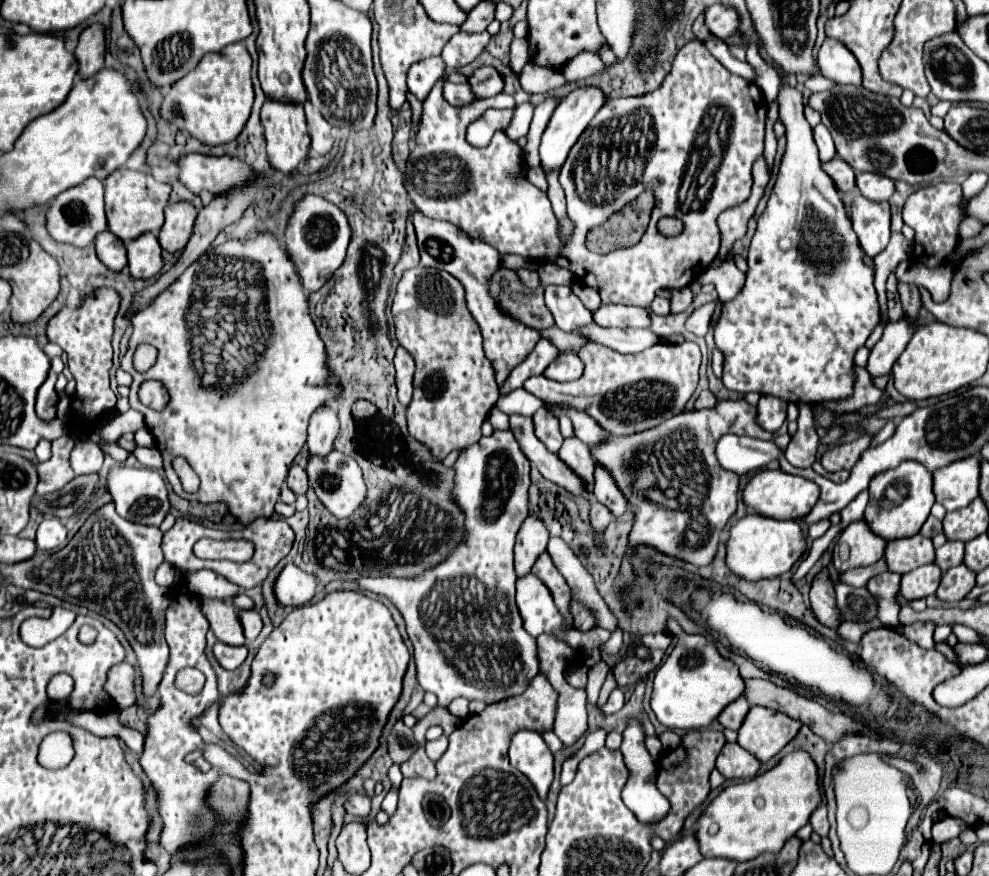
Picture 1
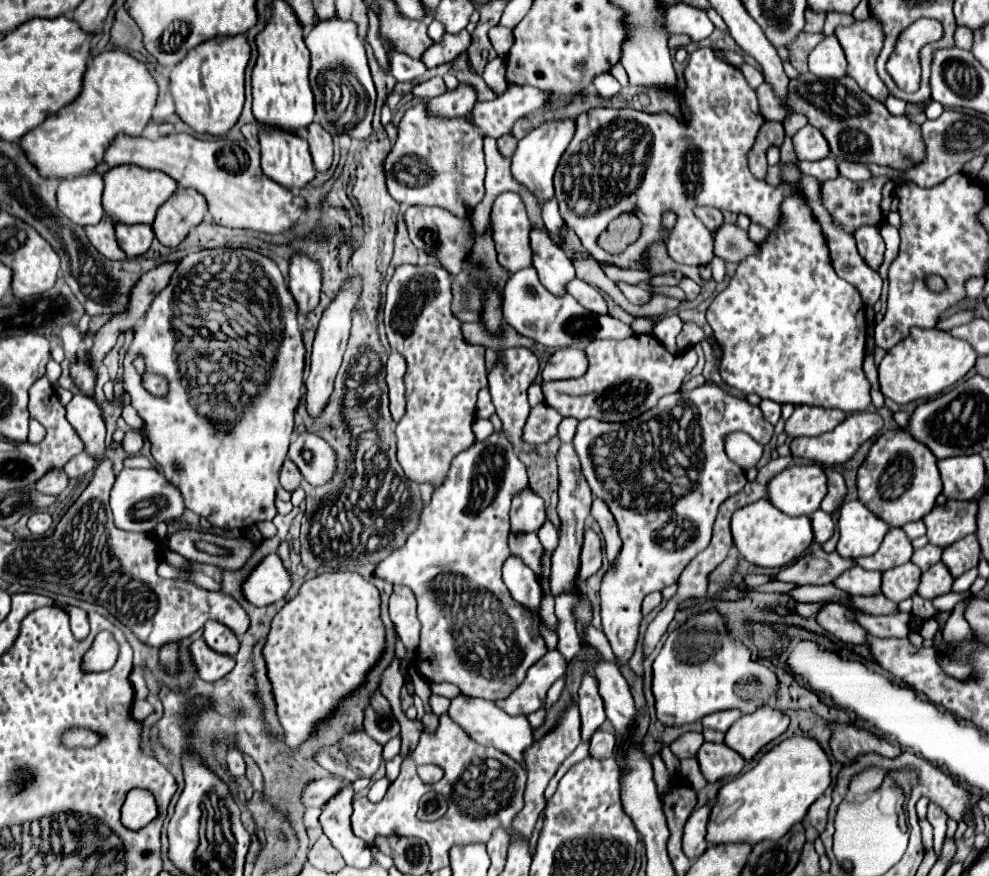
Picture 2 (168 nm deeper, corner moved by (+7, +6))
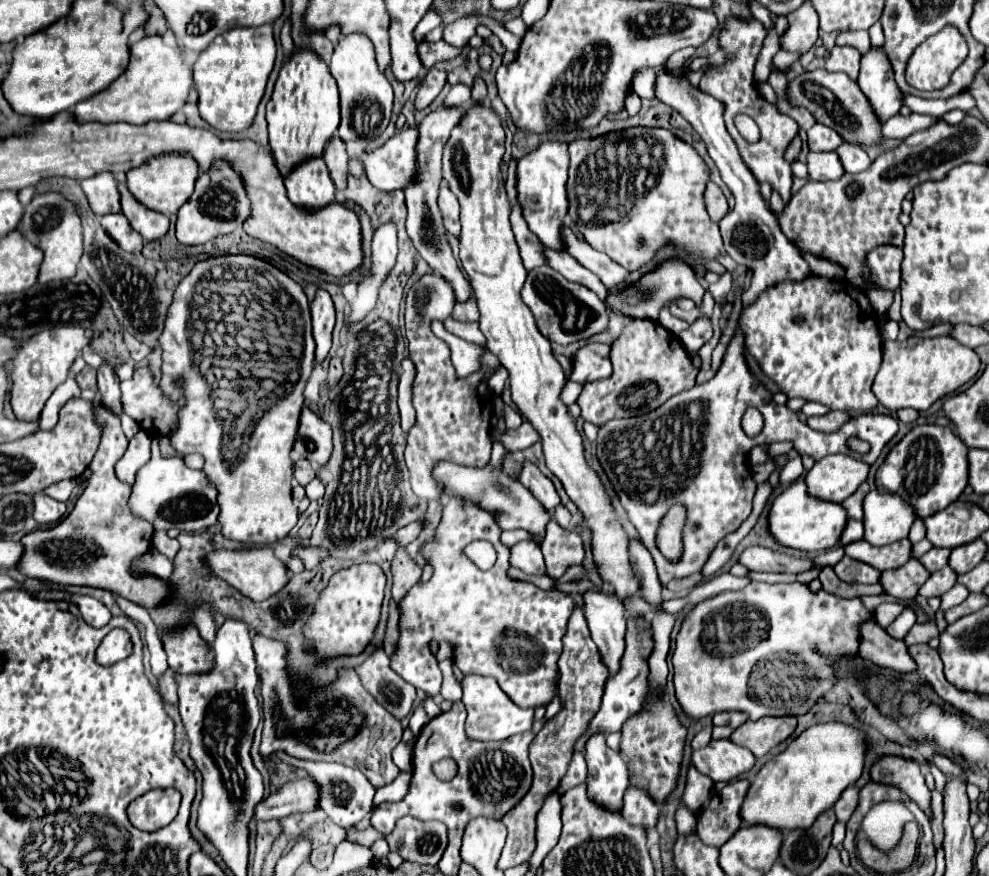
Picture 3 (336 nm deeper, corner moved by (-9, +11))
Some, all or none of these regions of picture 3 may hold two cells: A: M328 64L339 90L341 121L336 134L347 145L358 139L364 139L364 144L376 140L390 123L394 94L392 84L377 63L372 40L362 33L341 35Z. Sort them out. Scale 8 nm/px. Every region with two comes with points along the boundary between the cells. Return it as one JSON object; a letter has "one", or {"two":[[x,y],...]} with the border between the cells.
{"A":"one"}

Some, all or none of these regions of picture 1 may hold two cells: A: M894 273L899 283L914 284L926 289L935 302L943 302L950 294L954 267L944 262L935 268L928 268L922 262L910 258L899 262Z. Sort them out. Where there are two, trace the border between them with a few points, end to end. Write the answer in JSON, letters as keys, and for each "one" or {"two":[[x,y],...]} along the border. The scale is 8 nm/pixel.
{"A":"one"}

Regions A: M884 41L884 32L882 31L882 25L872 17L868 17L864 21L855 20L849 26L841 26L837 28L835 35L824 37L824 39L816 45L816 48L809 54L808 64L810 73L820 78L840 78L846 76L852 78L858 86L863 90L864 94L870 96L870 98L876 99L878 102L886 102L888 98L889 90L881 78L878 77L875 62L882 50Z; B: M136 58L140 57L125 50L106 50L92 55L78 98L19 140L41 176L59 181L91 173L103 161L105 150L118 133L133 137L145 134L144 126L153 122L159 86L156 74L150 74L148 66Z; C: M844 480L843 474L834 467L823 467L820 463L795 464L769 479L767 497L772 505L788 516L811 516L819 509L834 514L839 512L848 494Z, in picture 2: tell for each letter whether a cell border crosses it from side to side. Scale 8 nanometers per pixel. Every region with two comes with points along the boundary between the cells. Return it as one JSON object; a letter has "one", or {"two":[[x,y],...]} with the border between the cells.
{"A":{"two":[[835,35],[845,56],[846,74]]},"B":"one","C":{"two":[[825,467],[827,491],[820,503],[820,508]]}}

